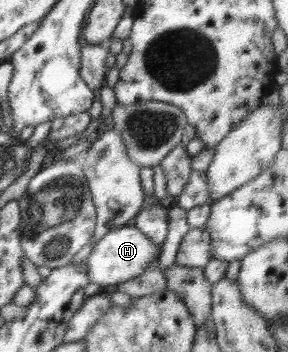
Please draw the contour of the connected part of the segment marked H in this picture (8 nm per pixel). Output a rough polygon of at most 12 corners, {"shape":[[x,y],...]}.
{"shape":[[133,224],[111,229],[87,256],[102,288],[129,281],[162,247]]}

